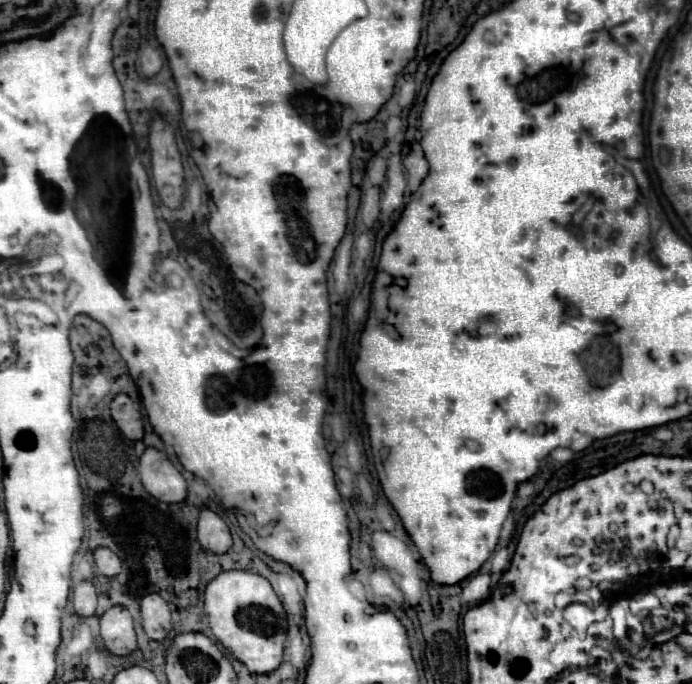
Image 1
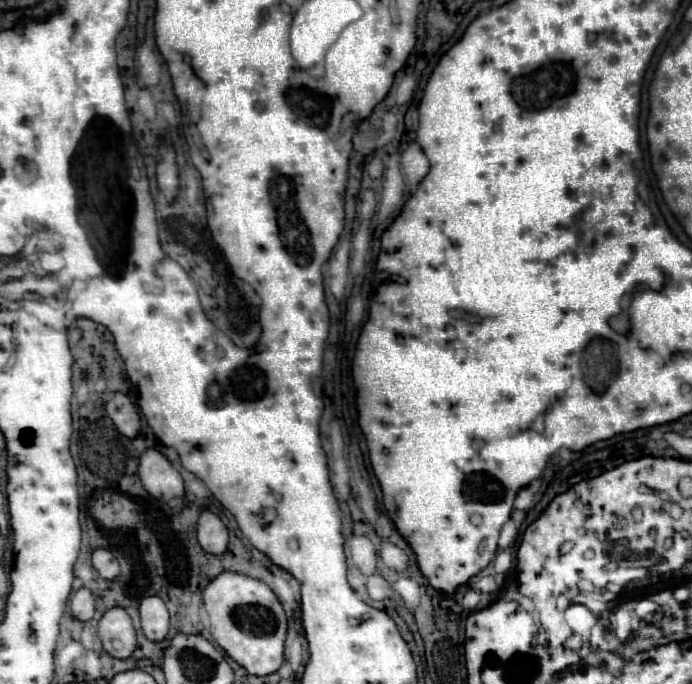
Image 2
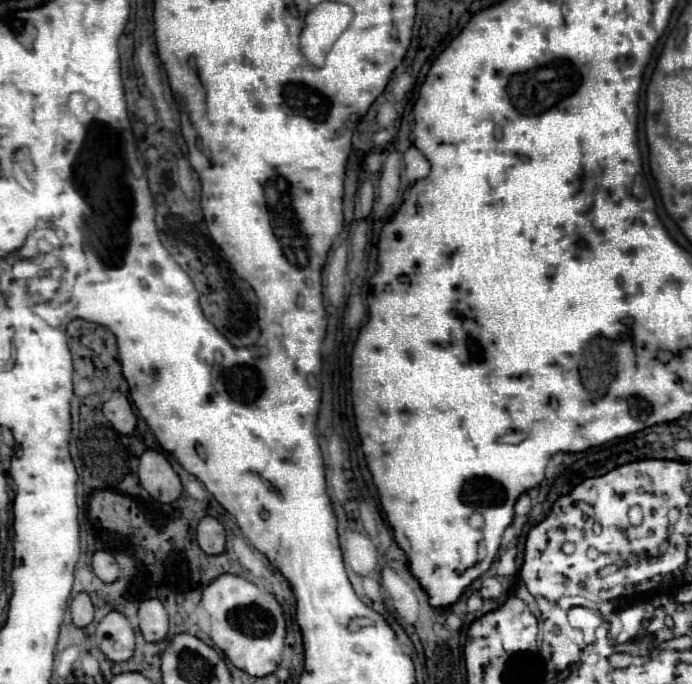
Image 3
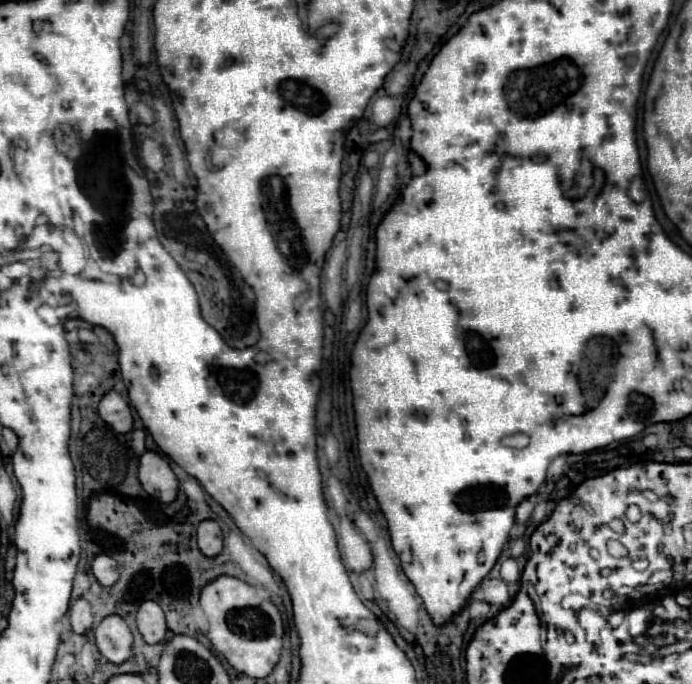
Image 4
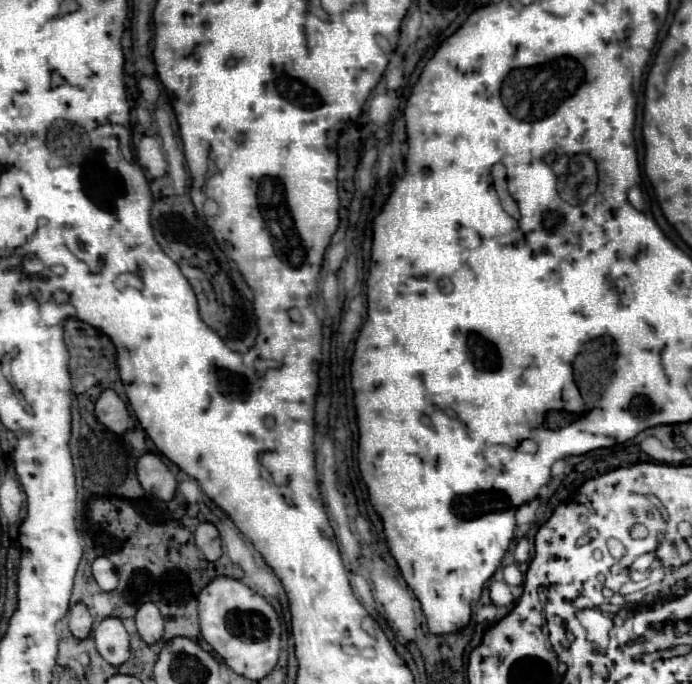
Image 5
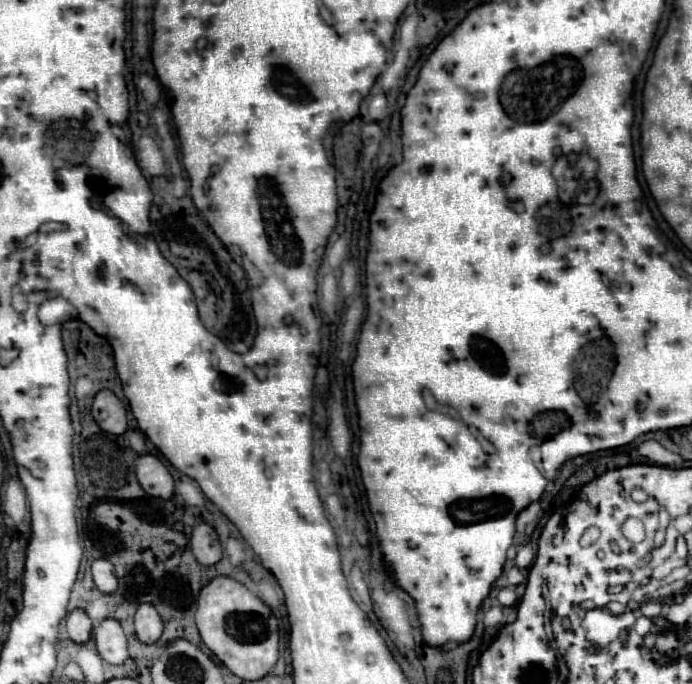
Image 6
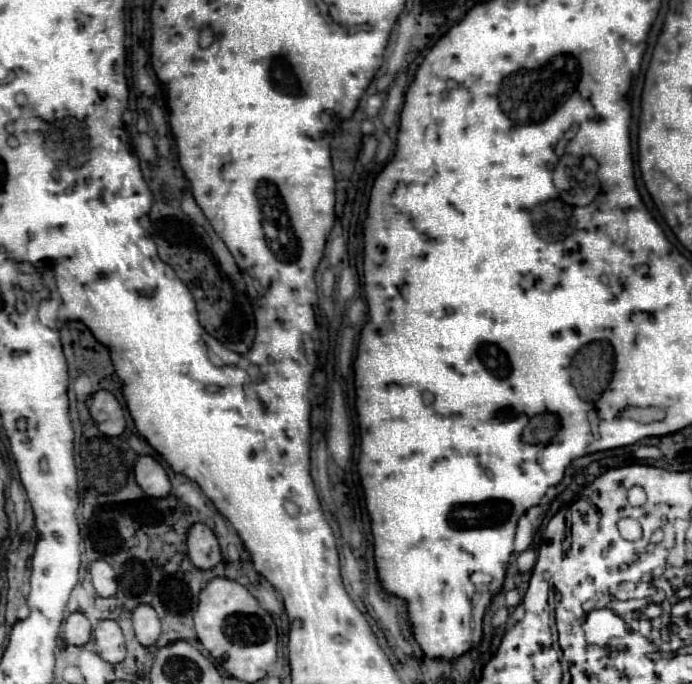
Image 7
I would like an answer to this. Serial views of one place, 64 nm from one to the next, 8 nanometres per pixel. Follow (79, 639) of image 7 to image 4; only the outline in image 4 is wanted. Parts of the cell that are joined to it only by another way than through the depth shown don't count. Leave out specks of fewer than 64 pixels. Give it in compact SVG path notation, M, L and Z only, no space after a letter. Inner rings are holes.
M78 598L76 602L72 602L70 606L70 624L72 630L78 634L84 634L90 626L92 626L92 608L88 604L86 598Z

